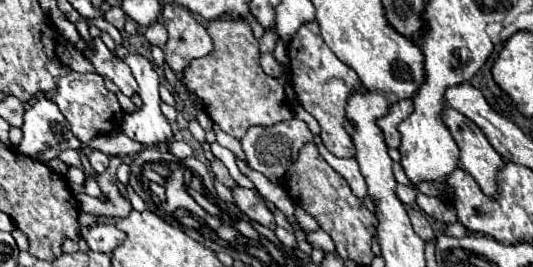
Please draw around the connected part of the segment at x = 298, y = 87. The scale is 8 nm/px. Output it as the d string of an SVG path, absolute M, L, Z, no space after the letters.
M309 21L299 27L297 35L289 41L287 53L291 59L291 85L299 97L301 107L311 113L321 125L321 139L325 147L339 158L349 158L355 155L352 138L347 133L345 123L345 101L347 97L359 89L359 79L353 69L341 63L335 53L325 45L319 33L317 21Z

